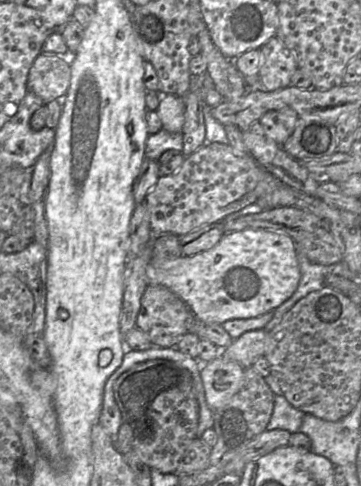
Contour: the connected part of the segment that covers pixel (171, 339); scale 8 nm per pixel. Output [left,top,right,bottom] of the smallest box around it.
[136,284,195,348]

